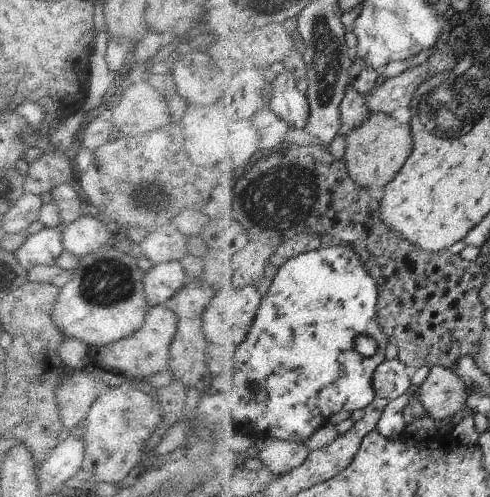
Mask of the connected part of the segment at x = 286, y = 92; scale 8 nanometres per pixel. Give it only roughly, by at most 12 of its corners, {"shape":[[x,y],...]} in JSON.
{"shape":[[286,71],[272,85],[271,110],[307,131],[311,102]]}

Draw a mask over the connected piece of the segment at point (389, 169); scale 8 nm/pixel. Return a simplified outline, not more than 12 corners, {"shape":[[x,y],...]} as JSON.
{"shape":[[372,116],[347,138],[357,186],[385,188],[414,152],[409,124]]}

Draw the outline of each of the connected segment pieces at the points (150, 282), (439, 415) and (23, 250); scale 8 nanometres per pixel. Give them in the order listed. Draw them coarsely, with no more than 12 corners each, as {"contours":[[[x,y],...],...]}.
{"contours":[[[181,261],[153,265],[145,304],[164,304],[186,285]],[[433,367],[417,397],[441,424],[468,408],[457,371]],[[45,227],[29,235],[14,254],[29,271],[56,265],[62,233]]]}

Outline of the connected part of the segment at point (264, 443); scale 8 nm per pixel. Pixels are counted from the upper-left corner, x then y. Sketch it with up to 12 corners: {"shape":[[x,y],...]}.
{"shape":[[265,438],[260,460],[278,477],[310,456],[303,442]]}

